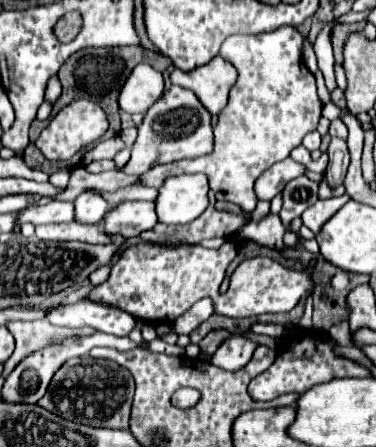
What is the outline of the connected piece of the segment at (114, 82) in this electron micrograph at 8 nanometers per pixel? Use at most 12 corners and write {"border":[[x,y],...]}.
{"border":[[136,47],[94,49],[70,57],[80,93],[110,119],[118,135],[116,93],[134,65],[146,61],[164,71],[170,59]]}

